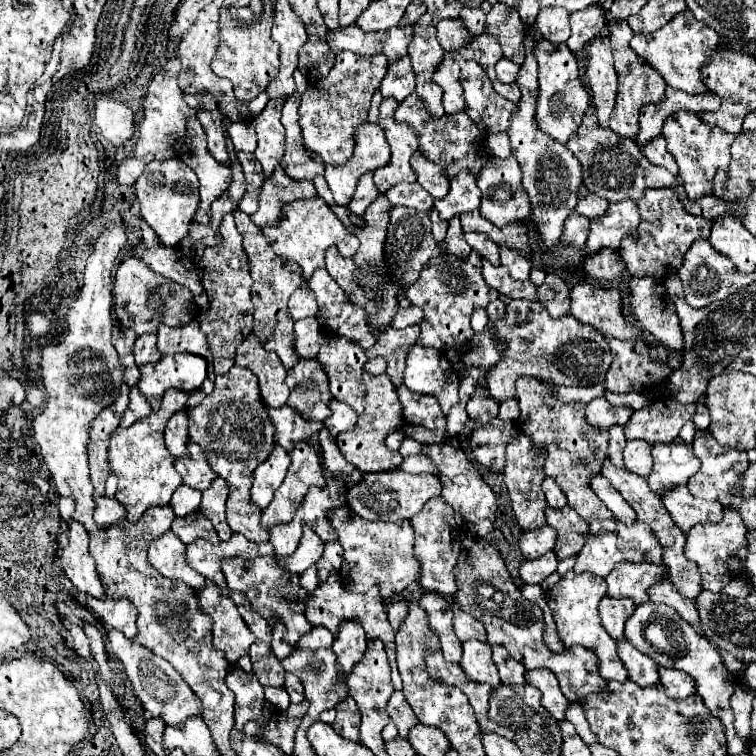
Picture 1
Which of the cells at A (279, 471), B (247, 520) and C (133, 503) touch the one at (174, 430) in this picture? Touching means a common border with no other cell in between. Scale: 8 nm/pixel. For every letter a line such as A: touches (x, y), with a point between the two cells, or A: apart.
A: apart
B: touches (187, 425)
C: touches (164, 430)

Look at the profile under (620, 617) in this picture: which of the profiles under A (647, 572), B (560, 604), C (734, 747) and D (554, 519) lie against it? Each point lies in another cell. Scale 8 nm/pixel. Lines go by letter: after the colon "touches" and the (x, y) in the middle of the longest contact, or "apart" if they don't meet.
A: touches (624, 596)
B: touches (601, 623)
C: touches (627, 620)
D: apart

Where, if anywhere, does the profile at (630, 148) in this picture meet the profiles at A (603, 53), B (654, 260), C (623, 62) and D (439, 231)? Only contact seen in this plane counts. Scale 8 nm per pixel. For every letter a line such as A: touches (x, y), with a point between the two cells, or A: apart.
A: touches (597, 118)
B: touches (679, 198)
C: touches (619, 135)
D: apart

